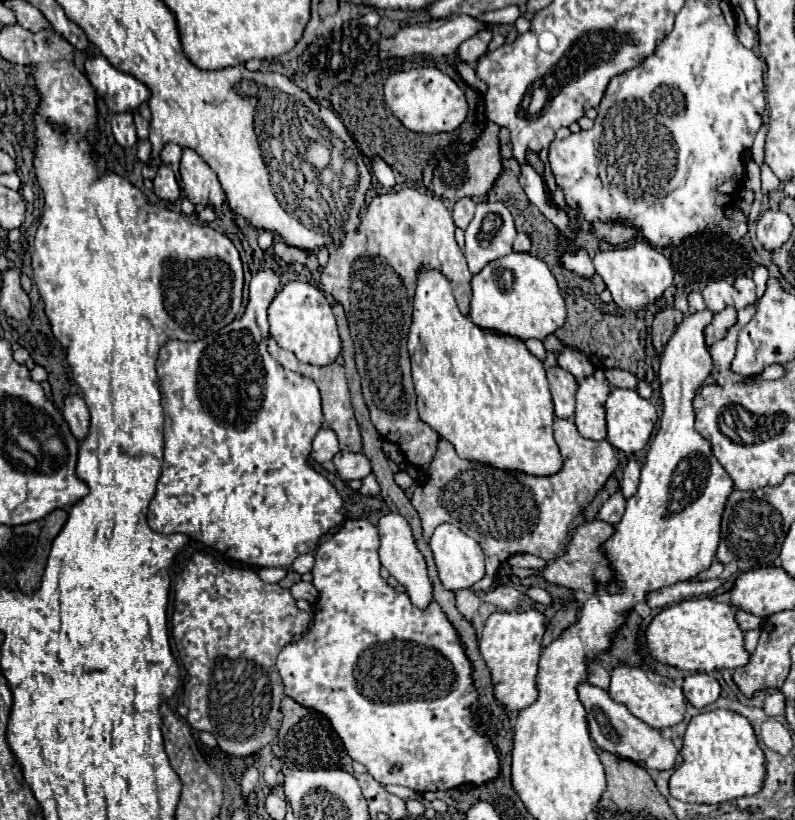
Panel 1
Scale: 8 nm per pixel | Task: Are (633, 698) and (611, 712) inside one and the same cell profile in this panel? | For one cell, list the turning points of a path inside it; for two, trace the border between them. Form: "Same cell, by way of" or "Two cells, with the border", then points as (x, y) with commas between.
Two cells, with the border (608, 691), (610, 698), (614, 702), (625, 704), (636, 718), (645, 722), (650, 728), (664, 732)

